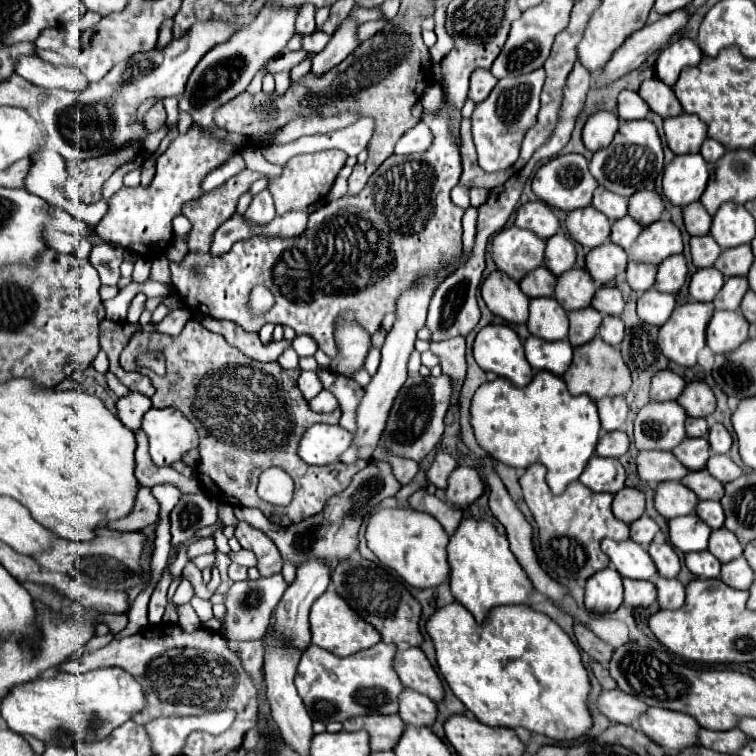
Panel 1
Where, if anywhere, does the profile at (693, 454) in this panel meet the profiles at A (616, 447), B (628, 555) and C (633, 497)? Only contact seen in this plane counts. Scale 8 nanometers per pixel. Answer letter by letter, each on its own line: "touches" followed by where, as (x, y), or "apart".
A: apart
B: apart
C: apart

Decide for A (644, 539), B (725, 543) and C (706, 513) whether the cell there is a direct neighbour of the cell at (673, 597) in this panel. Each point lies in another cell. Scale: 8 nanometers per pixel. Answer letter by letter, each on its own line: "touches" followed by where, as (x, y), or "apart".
A: apart
B: apart
C: apart

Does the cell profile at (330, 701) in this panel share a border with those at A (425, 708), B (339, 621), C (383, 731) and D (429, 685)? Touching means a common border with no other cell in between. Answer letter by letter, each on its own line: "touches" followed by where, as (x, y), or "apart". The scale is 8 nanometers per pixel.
A: touches (398, 700)
B: touches (347, 655)
C: touches (370, 713)
D: touches (396, 671)

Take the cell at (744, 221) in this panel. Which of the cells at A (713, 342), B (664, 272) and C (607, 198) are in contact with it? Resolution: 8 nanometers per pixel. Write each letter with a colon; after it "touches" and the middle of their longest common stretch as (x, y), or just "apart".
A: apart
B: apart
C: apart

